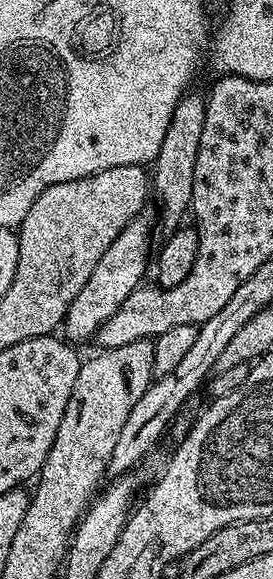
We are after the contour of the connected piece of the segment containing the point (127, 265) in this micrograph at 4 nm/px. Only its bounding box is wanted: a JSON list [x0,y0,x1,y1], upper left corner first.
[63,216,153,343]

